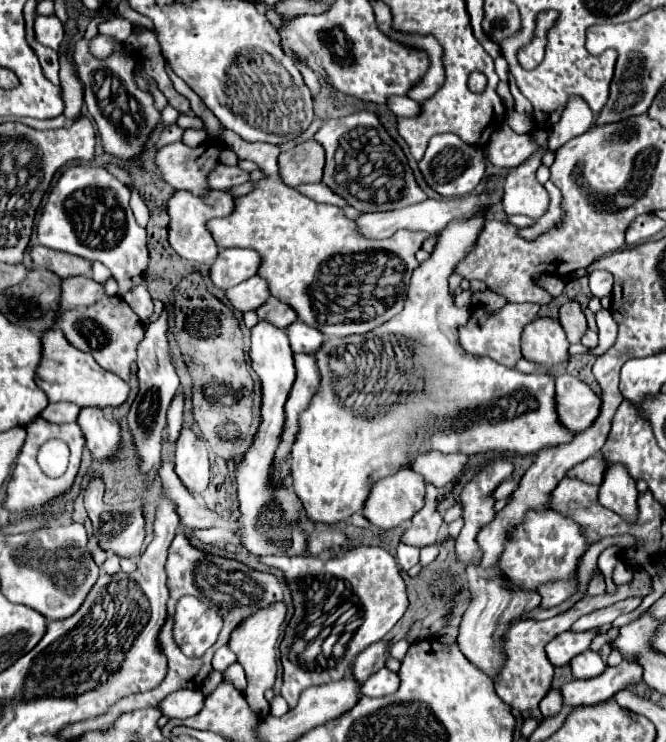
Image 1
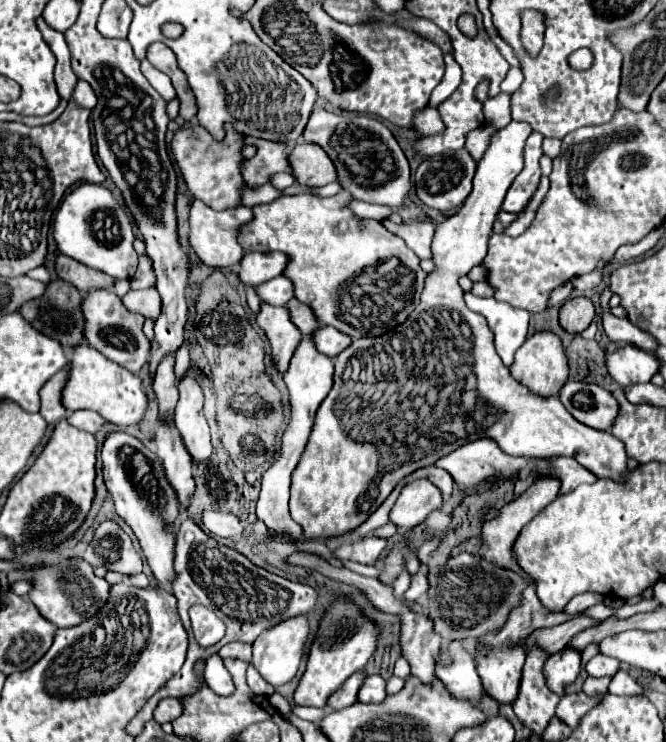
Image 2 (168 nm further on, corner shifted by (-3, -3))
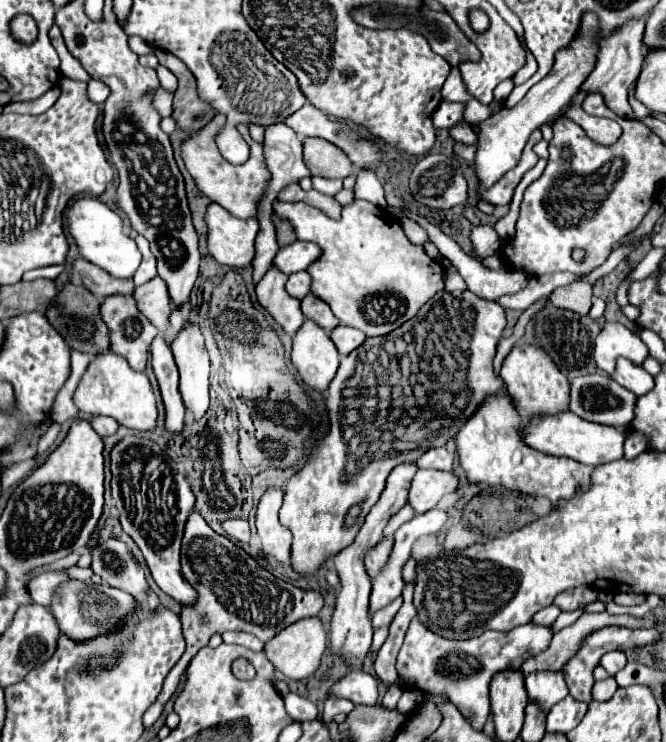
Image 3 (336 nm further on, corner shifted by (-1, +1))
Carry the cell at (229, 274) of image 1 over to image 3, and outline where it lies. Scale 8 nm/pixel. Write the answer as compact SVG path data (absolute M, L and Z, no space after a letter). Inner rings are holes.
M294 242L286 248L280 248L274 264L284 272L284 274L294 274L300 270L306 270L312 262L316 262L316 258L320 258L320 246L316 246L314 242Z

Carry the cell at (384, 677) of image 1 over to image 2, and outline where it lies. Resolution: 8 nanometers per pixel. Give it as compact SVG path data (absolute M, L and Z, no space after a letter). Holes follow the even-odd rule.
M368 676L358 692L360 702L382 702L386 698L386 680L382 676Z

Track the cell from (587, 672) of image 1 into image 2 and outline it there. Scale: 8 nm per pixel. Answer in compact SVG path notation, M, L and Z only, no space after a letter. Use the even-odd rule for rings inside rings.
M598 654L586 664L586 672L588 672L588 676L596 676L596 678L600 678L600 676L614 676L618 672L618 666L620 666L618 660L608 658L604 654Z

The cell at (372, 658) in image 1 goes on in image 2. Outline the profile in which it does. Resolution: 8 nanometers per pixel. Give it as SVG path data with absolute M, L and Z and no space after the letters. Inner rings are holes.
M356 672L356 674L352 674L352 676L328 698L328 704L330 704L334 710L340 710L340 708L346 708L346 706L354 704L356 698L358 698L358 690L360 690L364 678L366 678L366 672Z

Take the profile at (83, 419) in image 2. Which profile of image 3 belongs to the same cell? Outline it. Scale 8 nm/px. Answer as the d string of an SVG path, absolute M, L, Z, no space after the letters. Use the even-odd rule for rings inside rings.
M96 416L96 418L92 418L92 428L94 428L100 436L112 436L112 434L116 434L116 430L120 428L120 424L118 424L114 418Z

